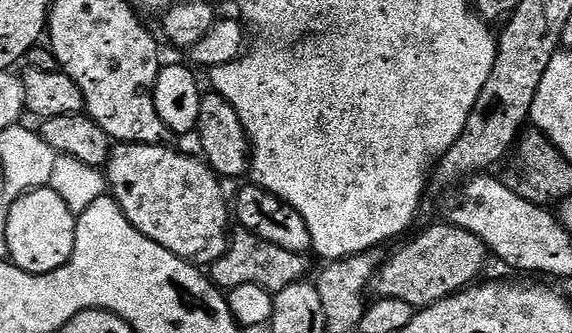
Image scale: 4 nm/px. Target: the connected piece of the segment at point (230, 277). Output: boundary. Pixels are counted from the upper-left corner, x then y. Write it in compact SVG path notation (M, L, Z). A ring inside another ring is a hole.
M241 228L233 231L230 246L220 256L220 260L208 267L208 277L219 290L229 292L244 284L256 284L256 288L264 288L271 294L279 294L288 284L303 281L310 270L309 257L306 254L288 252L276 244L268 244L268 240L260 240L260 236L251 234Z

